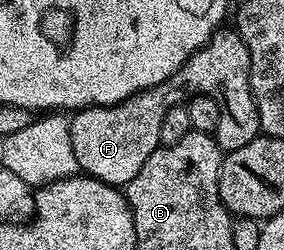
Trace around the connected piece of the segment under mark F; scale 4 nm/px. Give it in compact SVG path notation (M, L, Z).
M221 27L170 79L164 80L154 88L144 89L140 93L127 97L125 101L119 101L116 105L92 105L88 109L78 109L71 114L70 138L74 145L74 156L77 159L79 172L107 185L126 187L130 179L138 175L138 171L142 169L154 150L159 148L161 137L159 124L162 121L162 115L170 109L172 104L179 104L181 99L187 98L189 94L198 93L212 97L220 104L218 127L214 136L216 144L224 153L238 151L238 147L246 147L246 143L261 136L258 107L250 83L250 51L246 51L246 43L235 28Z

